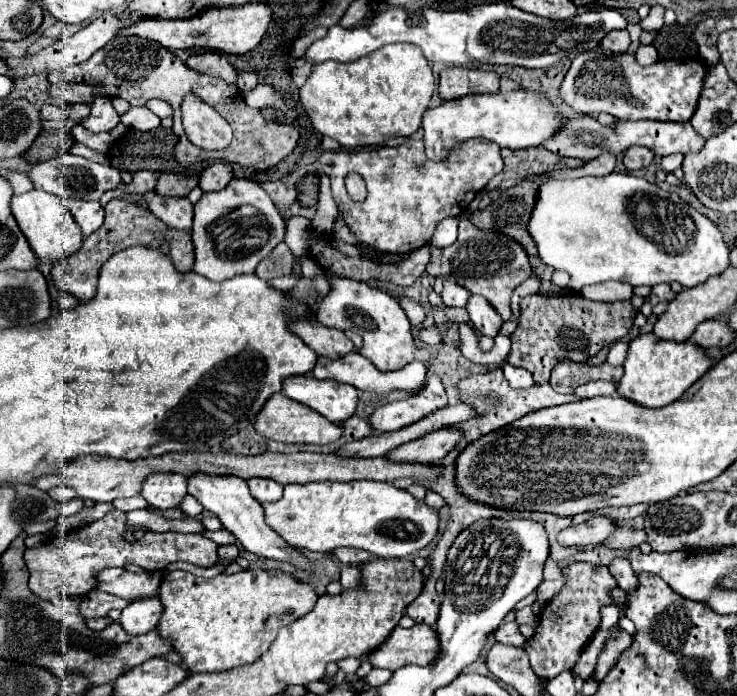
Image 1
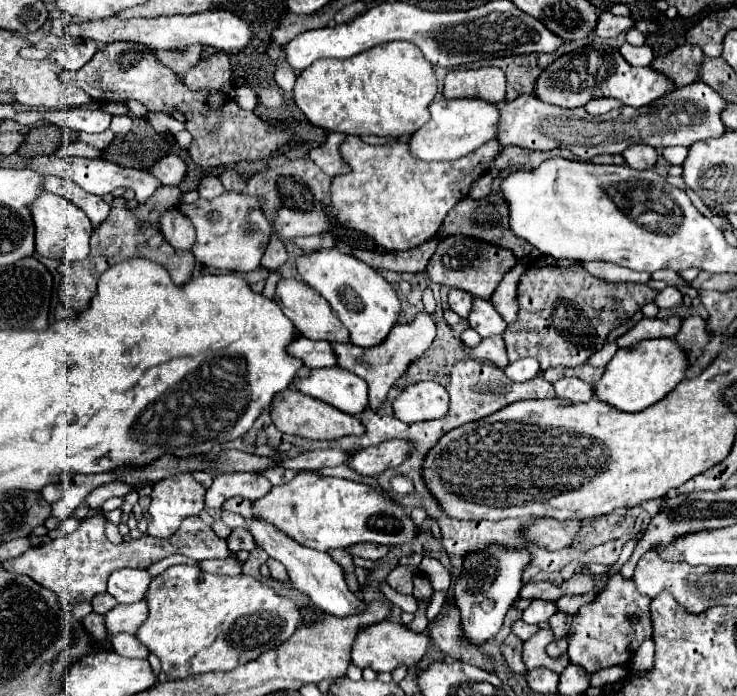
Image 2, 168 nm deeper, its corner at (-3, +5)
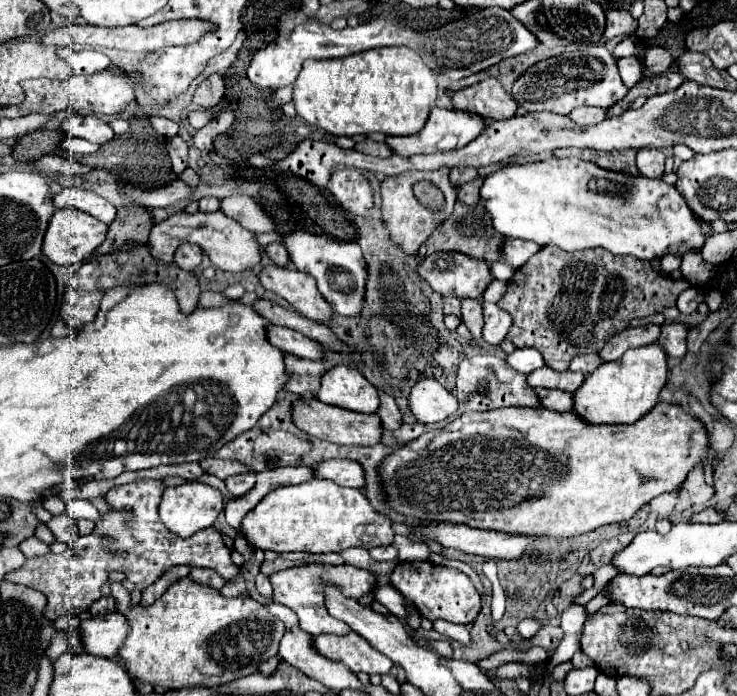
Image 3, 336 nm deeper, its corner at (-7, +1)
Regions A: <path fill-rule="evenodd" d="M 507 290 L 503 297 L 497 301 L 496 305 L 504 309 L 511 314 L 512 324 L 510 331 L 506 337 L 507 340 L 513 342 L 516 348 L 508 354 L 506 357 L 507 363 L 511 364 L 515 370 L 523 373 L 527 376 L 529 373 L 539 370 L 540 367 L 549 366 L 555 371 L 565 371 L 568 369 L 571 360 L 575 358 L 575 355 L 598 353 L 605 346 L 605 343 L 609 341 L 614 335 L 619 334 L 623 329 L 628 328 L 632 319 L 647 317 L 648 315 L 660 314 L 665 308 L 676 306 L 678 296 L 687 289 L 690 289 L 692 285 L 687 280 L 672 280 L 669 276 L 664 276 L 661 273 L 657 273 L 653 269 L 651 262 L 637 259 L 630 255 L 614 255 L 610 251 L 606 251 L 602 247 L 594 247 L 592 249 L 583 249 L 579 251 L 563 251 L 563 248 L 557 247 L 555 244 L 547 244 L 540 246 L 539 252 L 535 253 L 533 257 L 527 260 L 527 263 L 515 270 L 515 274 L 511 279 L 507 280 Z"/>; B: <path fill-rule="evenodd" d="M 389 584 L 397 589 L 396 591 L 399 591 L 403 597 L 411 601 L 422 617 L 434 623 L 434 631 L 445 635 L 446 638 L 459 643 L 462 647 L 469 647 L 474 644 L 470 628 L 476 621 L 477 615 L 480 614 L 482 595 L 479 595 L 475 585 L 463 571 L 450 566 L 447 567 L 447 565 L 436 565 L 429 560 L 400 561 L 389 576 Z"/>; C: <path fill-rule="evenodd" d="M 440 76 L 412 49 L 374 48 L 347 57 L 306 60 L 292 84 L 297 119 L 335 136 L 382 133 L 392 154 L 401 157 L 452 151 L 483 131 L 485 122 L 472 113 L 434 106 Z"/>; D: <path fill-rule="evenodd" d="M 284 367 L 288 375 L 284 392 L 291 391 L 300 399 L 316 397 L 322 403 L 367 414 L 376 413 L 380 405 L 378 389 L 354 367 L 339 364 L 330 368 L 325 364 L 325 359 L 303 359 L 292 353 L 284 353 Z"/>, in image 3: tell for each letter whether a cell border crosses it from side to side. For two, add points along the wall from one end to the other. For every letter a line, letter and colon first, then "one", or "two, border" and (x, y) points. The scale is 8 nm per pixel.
A: two, border (516, 348), (533, 346), (542, 355), (546, 365)
B: two, border (433, 622), (436, 619), (443, 618), (450, 622), (466, 624), (470, 627)
C: two, border (433, 105), (428, 112), (423, 126), (419, 130), (412, 134), (385, 136)
D: two, border (328, 367), (320, 378), (319, 388), (315, 396)

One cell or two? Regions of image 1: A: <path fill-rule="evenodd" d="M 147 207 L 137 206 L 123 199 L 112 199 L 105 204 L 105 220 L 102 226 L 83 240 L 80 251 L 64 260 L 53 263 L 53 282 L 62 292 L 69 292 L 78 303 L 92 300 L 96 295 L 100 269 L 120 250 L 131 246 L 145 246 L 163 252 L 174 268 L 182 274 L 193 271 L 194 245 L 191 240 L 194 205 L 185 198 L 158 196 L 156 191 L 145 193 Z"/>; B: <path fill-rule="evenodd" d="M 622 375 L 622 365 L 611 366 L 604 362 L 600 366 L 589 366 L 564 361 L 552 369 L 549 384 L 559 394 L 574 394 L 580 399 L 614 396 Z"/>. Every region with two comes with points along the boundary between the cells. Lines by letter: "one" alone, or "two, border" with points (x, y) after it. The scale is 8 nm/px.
A: two, border (147, 207), (170, 229), (190, 231)
B: two, border (616, 383), (604, 379), (591, 380), (578, 386), (573, 391), (574, 393)

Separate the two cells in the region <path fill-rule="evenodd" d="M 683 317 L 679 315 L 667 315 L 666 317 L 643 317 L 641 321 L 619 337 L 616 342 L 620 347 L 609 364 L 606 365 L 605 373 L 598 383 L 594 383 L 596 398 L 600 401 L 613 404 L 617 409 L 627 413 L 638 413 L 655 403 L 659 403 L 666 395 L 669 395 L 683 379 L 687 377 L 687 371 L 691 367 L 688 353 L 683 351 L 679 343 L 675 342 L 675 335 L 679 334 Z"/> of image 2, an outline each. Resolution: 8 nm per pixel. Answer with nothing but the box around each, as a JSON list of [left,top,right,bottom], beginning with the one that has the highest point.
[[616,315,683,348],[594,338,691,413]]

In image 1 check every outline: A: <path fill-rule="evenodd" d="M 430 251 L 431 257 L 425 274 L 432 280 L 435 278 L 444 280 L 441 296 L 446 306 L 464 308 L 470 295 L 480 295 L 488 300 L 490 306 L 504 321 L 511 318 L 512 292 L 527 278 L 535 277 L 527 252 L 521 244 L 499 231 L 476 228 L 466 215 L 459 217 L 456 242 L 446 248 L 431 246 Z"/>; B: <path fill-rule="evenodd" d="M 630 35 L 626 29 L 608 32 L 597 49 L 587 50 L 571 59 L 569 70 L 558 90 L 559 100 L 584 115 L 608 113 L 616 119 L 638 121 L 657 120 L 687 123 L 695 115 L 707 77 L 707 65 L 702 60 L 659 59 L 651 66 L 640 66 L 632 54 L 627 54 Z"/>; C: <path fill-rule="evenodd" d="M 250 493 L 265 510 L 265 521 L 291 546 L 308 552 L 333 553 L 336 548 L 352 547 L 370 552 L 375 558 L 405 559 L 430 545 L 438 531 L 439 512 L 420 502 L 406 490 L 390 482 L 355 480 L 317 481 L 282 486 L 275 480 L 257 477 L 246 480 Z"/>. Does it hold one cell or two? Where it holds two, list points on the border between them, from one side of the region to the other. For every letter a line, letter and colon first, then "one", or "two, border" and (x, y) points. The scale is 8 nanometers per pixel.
A: two, border (444, 281), (451, 280), (458, 283), (471, 294)
B: two, border (598, 48), (618, 54), (625, 53)
C: two, border (283, 487), (282, 494), (278, 499), (261, 503)

